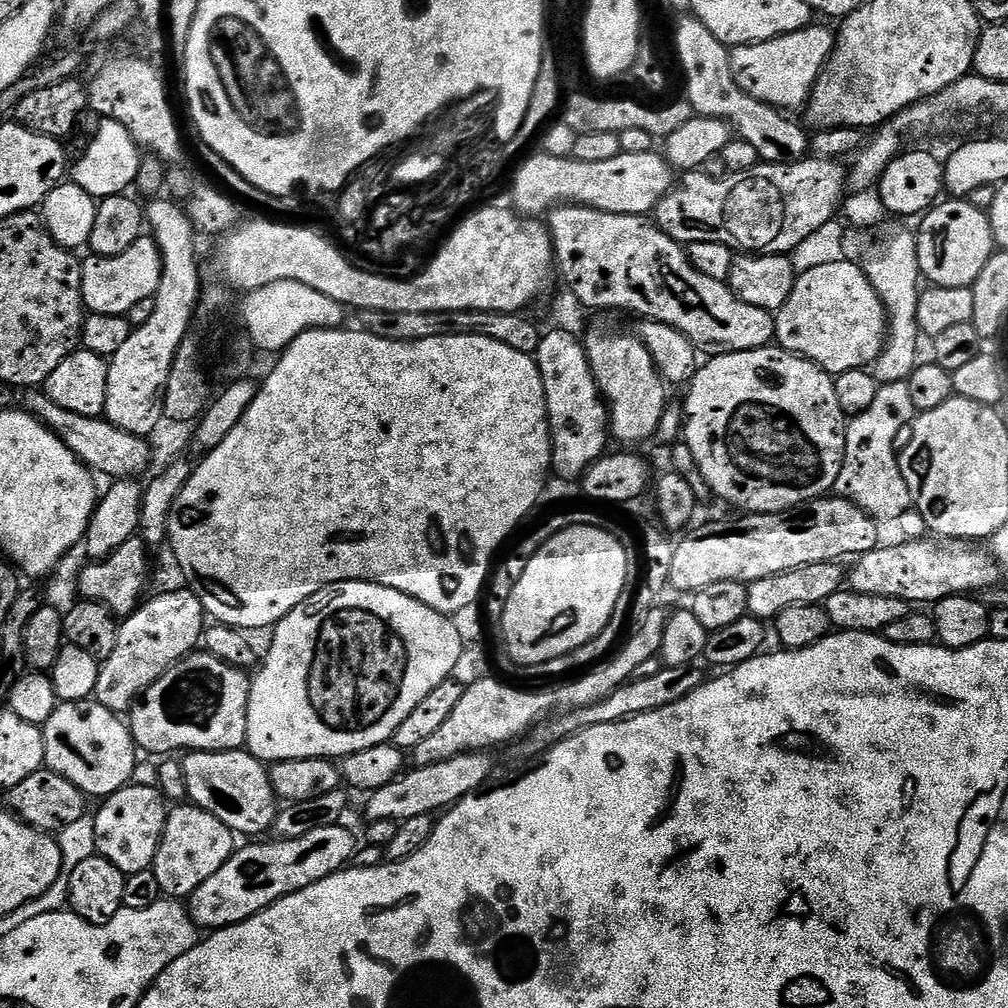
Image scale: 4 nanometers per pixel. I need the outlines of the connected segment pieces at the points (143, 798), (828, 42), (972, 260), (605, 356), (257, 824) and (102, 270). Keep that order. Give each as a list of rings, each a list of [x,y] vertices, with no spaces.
[[[133,782],[126,788],[118,789],[114,795],[101,803],[104,805],[97,812],[94,812],[96,851],[110,862],[114,862],[114,866],[118,866],[118,870],[122,870],[125,877],[152,867],[168,821],[170,808],[164,793],[159,787],[149,784]]]
[[[809,26],[800,28],[788,36],[775,36],[773,40],[763,40],[757,44],[738,44],[731,49],[730,66],[734,82],[746,94],[773,108],[789,110],[807,105],[812,87],[820,77],[820,71],[832,53],[833,29]]]
[[[948,198],[923,213],[920,222],[916,249],[923,279],[937,288],[971,288],[986,262],[990,262],[992,253],[997,251],[987,211],[974,207],[966,198]]]
[[[592,328],[588,337],[583,337],[584,351],[588,353],[588,364],[600,387],[600,394],[604,397],[604,403],[608,406],[608,422],[613,437],[621,440],[621,445],[636,446],[632,444],[644,444],[655,437],[656,430],[662,422],[664,409],[669,407],[670,400],[667,400],[669,389],[666,381],[656,369],[654,358],[650,350],[645,346],[639,335],[628,332],[611,332],[608,328]]]
[[[247,750],[235,752],[188,752],[183,757],[188,800],[244,838],[260,838],[276,821],[278,801],[270,786],[265,761]]]
[[[151,235],[141,236],[138,242],[134,242],[134,246],[130,246],[130,250],[122,250],[122,254],[117,256],[92,254],[89,257],[89,260],[85,259],[82,264],[82,298],[89,313],[98,316],[124,316],[139,301],[155,296],[164,264],[160,260],[160,248]]]

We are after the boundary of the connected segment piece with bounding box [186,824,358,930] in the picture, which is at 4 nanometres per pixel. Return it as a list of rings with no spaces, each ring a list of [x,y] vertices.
[[[335,824],[302,834],[302,838],[272,838],[269,844],[248,842],[245,848],[244,845],[237,847],[226,866],[222,866],[218,874],[206,878],[206,882],[187,897],[186,907],[197,929],[229,928],[231,924],[249,920],[274,902],[349,867],[358,851],[358,843],[351,830],[344,827]]]

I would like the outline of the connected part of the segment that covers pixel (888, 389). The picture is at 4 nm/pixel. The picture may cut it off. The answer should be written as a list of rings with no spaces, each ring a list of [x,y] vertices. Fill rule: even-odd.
[[[884,382],[880,384],[874,402],[862,414],[847,421],[846,450],[842,470],[836,479],[835,495],[849,500],[867,512],[877,522],[894,522],[903,512],[913,507],[912,495],[902,478],[896,439],[900,431],[907,429],[917,415],[910,402],[910,386],[906,382]]]

